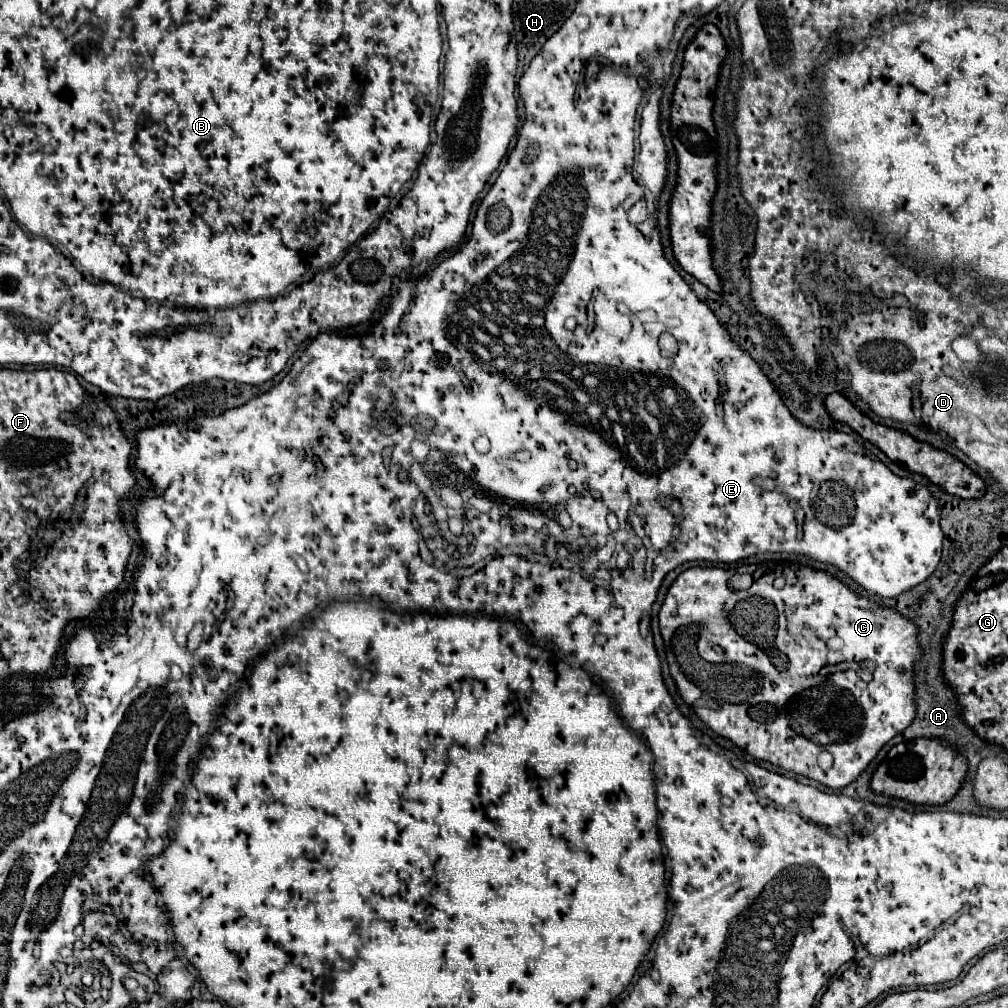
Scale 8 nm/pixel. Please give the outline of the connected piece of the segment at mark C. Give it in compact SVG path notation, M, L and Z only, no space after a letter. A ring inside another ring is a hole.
M800 565L796 571L782 571L786 575L786 587L784 589L774 589L774 579L780 575L780 569L774 567L766 567L766 571L762 575L754 577L754 583L750 589L746 591L732 591L728 587L728 579L732 577L732 569L720 569L720 567L692 567L686 569L684 573L680 573L676 577L676 581L672 583L672 587L668 589L668 595L664 599L664 607L660 609L660 633L664 637L666 643L666 659L670 665L670 673L676 681L676 687L682 695L682 699L694 709L694 713L718 735L730 739L732 743L736 743L740 749L746 749L754 759L764 759L770 761L776 767L782 767L786 771L794 771L798 775L810 777L826 787L832 789L842 789L846 785L850 785L852 781L858 779L858 775L868 767L868 763L876 757L876 753L882 749L882 745L886 745L890 739L894 739L898 733L902 733L912 719L916 717L916 689L914 689L914 665L920 659L920 645L918 645L918 627L902 617L896 609L890 607L878 607L874 601L856 595L848 585L844 585L842 581L838 581L834 575L820 571L820 569L812 569L808 565ZM832 637L840 637L844 647L840 651L830 651L828 649L828 641ZM780 651L786 659L778 659ZM870 659L874 661L874 671L872 671L872 681L866 683L858 677L858 673L850 667L850 665L860 665L858 661ZM822 751L830 751L834 755L834 765L832 769L828 769L826 773L818 767L818 753Z

